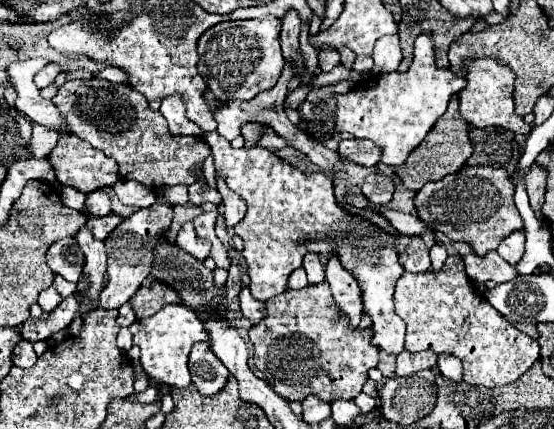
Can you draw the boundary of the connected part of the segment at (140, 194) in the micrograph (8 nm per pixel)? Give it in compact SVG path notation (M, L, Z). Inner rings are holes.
M117 181L113 185L113 191L115 195L119 197L121 203L125 205L133 205L133 207L149 207L153 205L153 191L151 189L145 189L145 185L137 183L137 181Z

